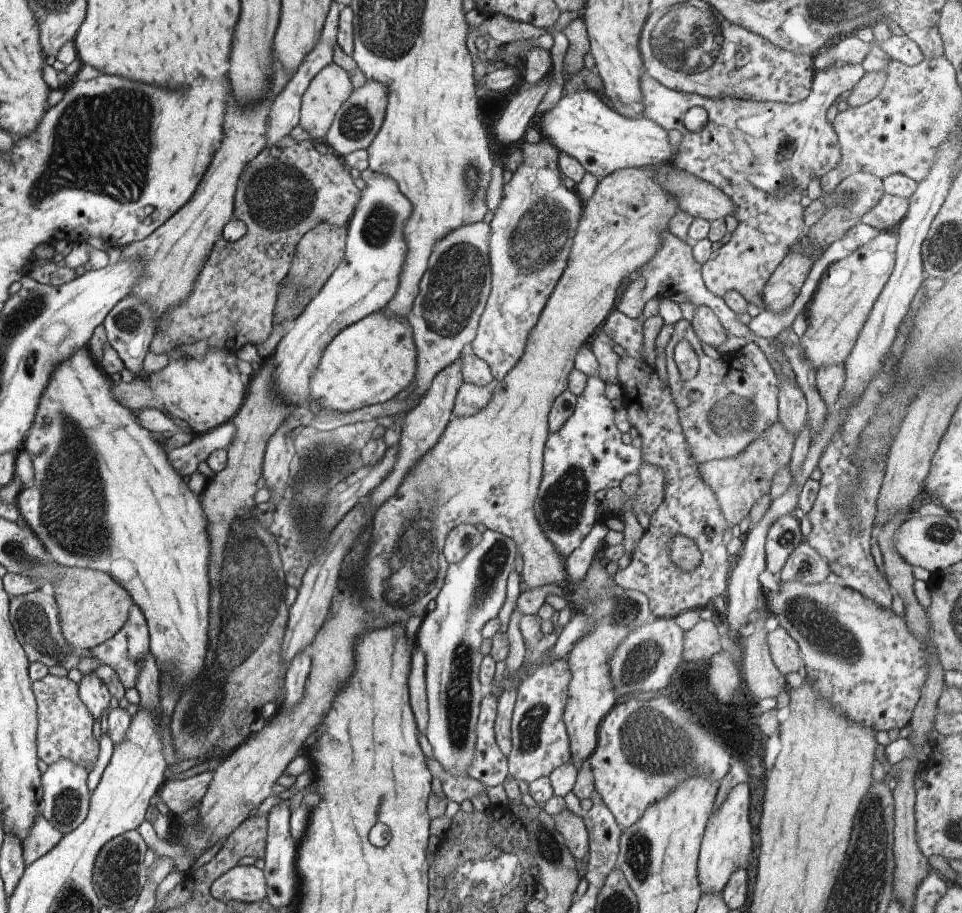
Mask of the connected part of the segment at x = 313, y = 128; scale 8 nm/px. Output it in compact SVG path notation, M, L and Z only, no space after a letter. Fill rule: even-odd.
M338 63L326 65L314 76L302 95L299 120L314 142L324 141L338 109L352 91L350 76Z

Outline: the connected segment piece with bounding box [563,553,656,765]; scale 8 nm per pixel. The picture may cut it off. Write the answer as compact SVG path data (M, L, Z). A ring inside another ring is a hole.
M599 553L585 579L568 593L567 598L575 607L575 611L586 612L595 620L591 631L575 644L568 656L572 680L563 719L569 736L570 763L573 765L589 760L597 745L599 724L619 701L609 675L609 656L632 629L640 628L656 619L650 608L649 598L640 591L620 588L606 571L606 562Z

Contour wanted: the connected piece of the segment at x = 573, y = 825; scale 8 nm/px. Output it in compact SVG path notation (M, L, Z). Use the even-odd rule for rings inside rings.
M567 808L554 818L557 829L565 838L570 854L579 865L582 864L582 858L589 851L589 832L584 821Z

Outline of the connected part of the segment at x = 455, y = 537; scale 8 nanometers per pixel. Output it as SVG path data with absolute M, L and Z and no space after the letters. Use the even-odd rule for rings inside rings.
M461 524L453 528L445 540L443 553L449 564L461 561L477 544L480 544L483 534L476 527Z

